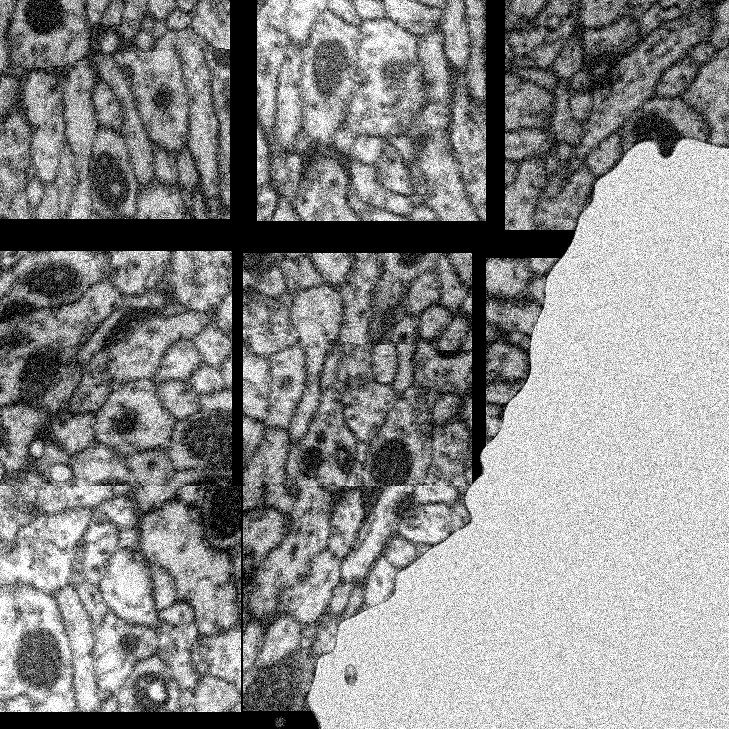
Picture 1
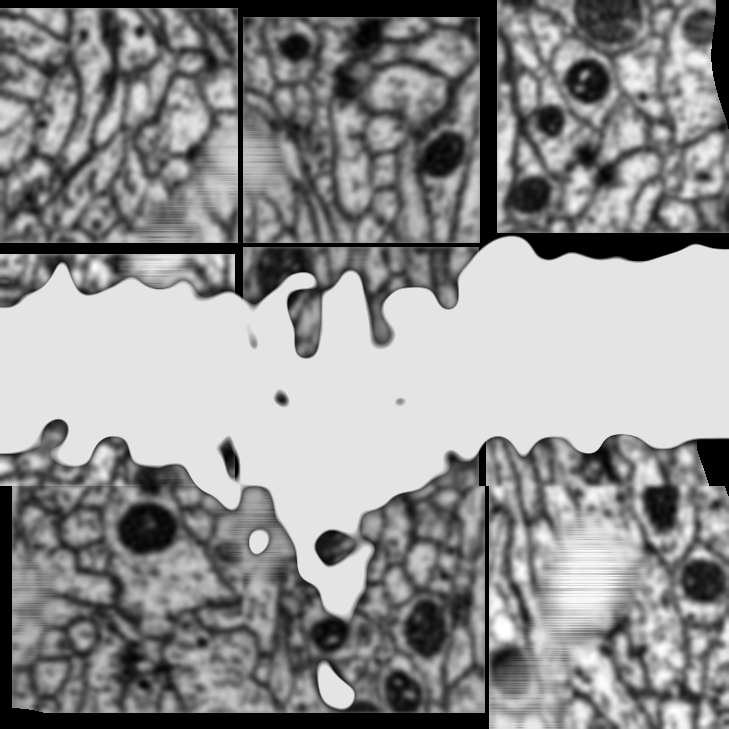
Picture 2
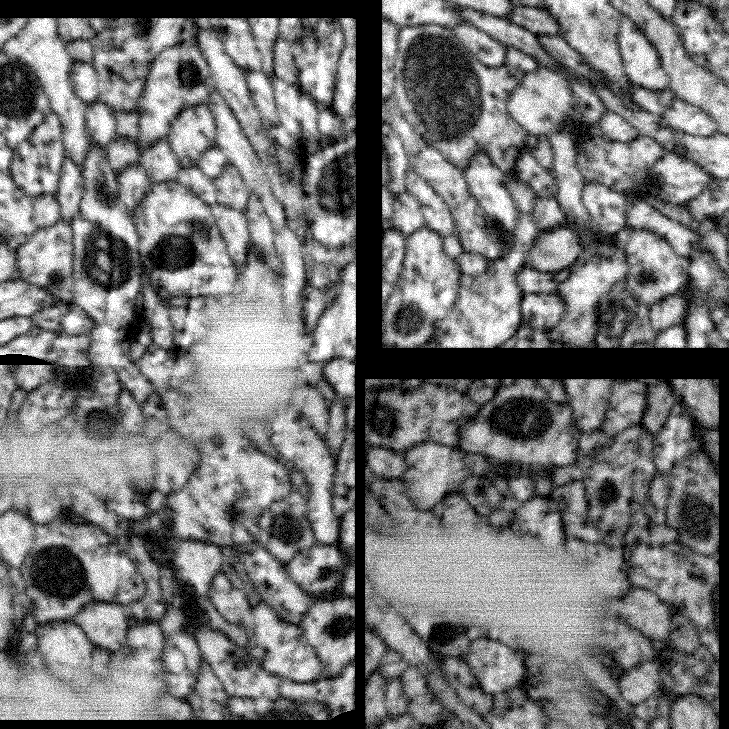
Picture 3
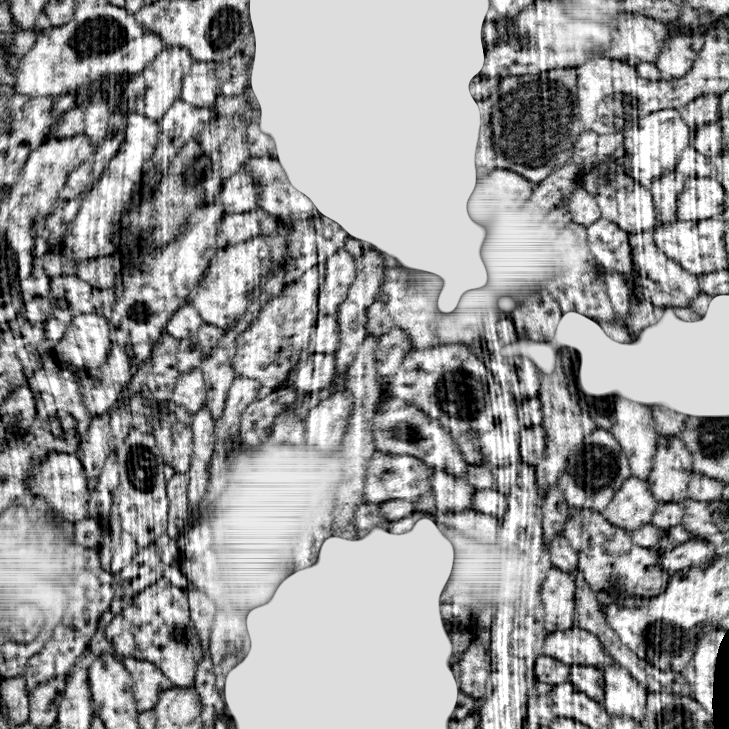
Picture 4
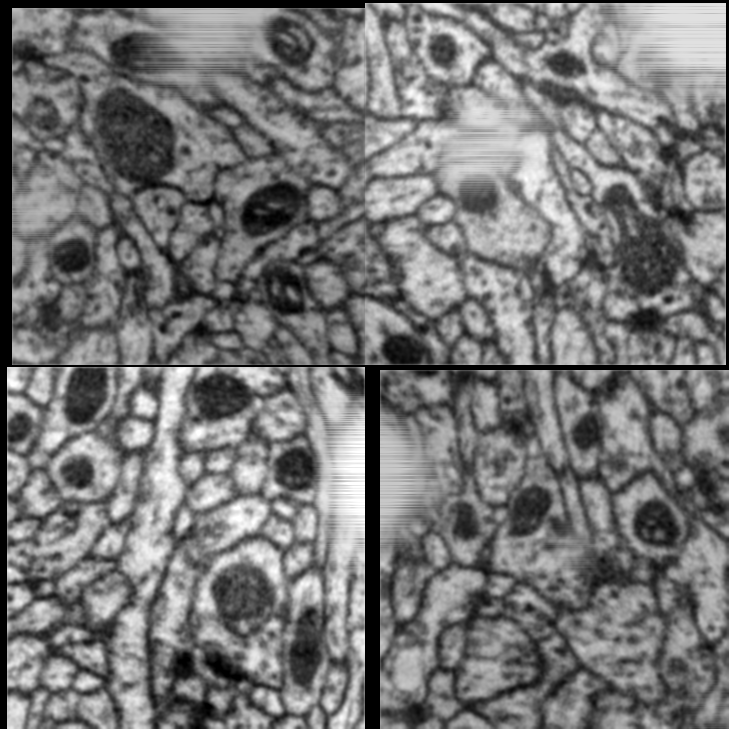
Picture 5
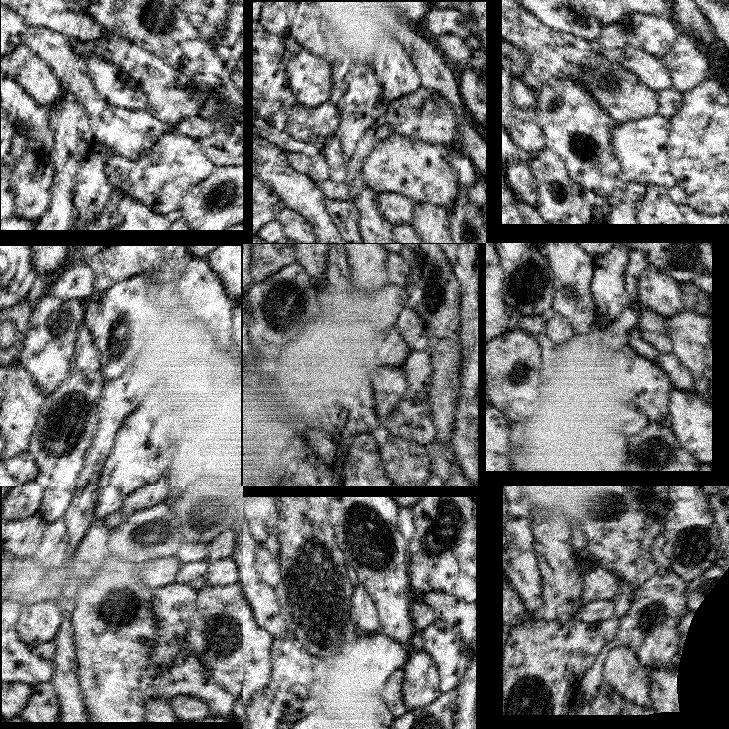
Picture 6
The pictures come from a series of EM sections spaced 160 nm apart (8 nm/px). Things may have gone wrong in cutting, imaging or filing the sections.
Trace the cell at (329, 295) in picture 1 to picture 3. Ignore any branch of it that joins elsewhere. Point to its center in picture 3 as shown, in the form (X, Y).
(497, 667)

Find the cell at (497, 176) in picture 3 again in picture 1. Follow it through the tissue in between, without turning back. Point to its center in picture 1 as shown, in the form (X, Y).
(14, 428)

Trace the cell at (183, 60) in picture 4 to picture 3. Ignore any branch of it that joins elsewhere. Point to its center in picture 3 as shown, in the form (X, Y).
(436, 470)

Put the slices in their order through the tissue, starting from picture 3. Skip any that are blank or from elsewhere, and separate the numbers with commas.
3, 4, 5, 1, 6, 2

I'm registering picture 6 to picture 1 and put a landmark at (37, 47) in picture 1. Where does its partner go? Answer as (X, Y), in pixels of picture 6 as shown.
(328, 399)

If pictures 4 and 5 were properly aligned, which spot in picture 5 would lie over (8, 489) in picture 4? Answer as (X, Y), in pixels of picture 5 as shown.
(692, 537)

